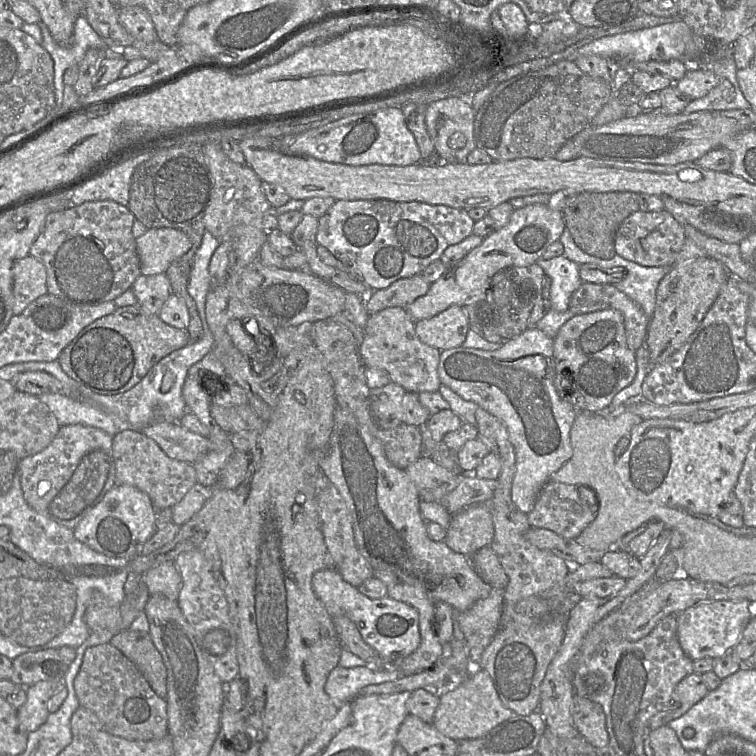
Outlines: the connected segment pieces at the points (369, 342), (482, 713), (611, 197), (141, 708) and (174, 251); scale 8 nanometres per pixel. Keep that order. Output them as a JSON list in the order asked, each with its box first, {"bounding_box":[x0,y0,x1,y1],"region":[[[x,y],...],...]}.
[{"bounding_box":[358,307,441,392],"region":[[[389,307],[370,314],[362,329],[358,353],[366,369],[385,370],[392,382],[403,387],[407,392],[435,392],[441,385],[438,365],[441,351],[423,343],[416,334],[415,321],[406,308]]]},{"bounding_box":[431,667,516,742],"region":[[[472,667],[470,676],[442,693],[431,723],[443,735],[459,742],[480,738],[513,715],[516,714],[502,704],[487,671]]]},{"bounding_box":[562,192,639,259],"region":[[[582,192],[571,194],[562,210],[565,228],[569,230],[576,245],[585,253],[601,259],[610,259],[616,255],[614,247],[615,233],[620,224],[639,209],[638,194],[622,192]]]},{"bounding_box":[74,644,168,741],"region":[[[111,644],[87,648],[74,679],[80,706],[99,718],[111,735],[133,741],[150,741],[168,734],[167,703],[150,687],[138,668]]]},{"bounding_box":[136,228,192,273],"region":[[[152,228],[136,239],[141,273],[165,273],[173,261],[187,253],[192,243],[179,229]]]}]

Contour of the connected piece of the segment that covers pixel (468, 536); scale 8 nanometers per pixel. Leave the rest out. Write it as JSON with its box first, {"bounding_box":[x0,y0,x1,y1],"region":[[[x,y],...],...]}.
{"bounding_box":[444,503,494,557],"region":[[[488,503],[466,507],[452,515],[444,543],[453,551],[471,557],[490,545],[494,535],[492,510]]]}

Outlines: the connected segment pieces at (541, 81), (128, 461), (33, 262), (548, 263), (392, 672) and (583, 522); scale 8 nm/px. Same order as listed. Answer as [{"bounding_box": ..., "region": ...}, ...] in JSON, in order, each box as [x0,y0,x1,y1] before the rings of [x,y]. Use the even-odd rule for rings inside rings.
[{"bounding_box":[473,60,612,161],"region":[[[560,60],[540,70],[521,74],[500,83],[475,111],[473,129],[475,145],[494,161],[555,158],[568,140],[591,124],[593,118],[612,96],[612,81],[609,83],[585,74],[574,61]]]},{"bounding_box":[113,430,197,509],"region":[[[123,430],[113,436],[113,455],[117,484],[131,485],[145,492],[156,509],[172,508],[197,484],[194,464],[170,458],[153,439],[147,437],[141,431]]]},{"bounding_box":[12,255,48,315],"region":[[[32,255],[16,261],[12,267],[14,315],[20,315],[39,297],[48,294],[44,264]]]},{"bounding_box":[537,256,583,312],"region":[[[564,256],[539,259],[537,263],[551,279],[551,308],[558,312],[568,310],[573,293],[583,283],[579,276],[580,265]]]},{"bounding_box":[324,665,401,705],"region":[[[337,665],[329,673],[324,689],[332,699],[342,705],[359,696],[364,687],[395,681],[401,675],[397,667],[381,667],[381,669],[371,666],[345,668]]]},{"bounding_box":[527,480,597,539],"region":[[[549,480],[540,490],[533,509],[527,514],[531,527],[551,530],[567,539],[577,539],[597,516],[597,495],[587,486]]]}]

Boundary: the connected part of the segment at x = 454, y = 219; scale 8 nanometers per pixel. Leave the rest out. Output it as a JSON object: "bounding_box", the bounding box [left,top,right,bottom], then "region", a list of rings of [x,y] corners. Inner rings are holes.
{"bounding_box":[315,200,475,291],"region":[[[336,200],[329,210],[318,218],[315,241],[342,261],[370,291],[375,291],[387,288],[399,279],[420,274],[432,262],[440,260],[447,247],[469,237],[473,233],[474,224],[475,221],[468,215],[467,210],[445,205],[390,200]]]}

